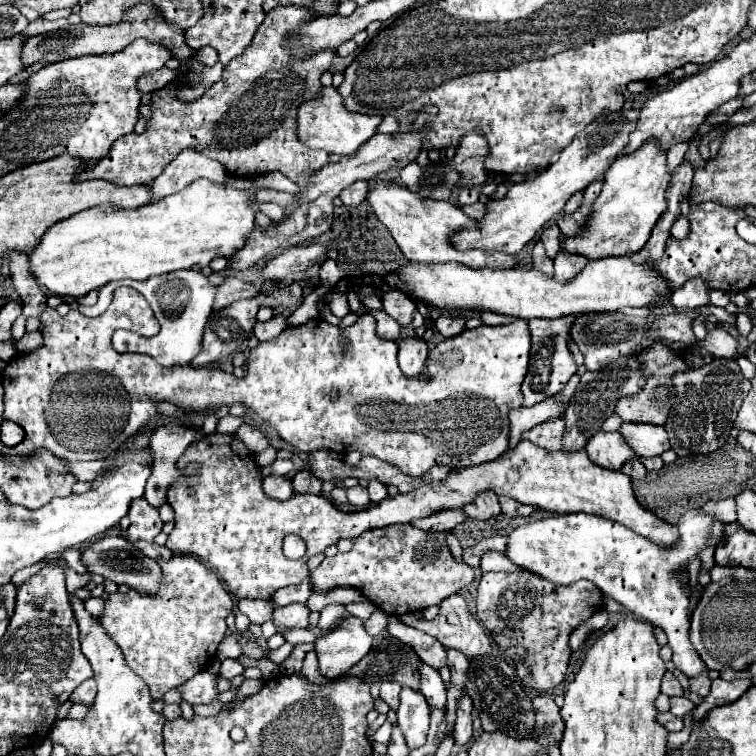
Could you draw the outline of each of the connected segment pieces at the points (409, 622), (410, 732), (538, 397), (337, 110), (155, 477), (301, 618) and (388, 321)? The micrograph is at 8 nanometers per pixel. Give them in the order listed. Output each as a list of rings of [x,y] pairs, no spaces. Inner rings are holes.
[[[450,595],[446,597],[442,603],[440,603],[440,613],[436,619],[432,621],[426,621],[426,619],[416,619],[413,614],[404,614],[399,617],[400,620],[407,626],[412,627],[412,629],[418,629],[418,631],[424,631],[432,637],[436,637],[442,645],[450,647],[450,649],[458,649],[462,651],[466,657],[474,659],[474,657],[480,657],[480,655],[488,655],[488,653],[500,653],[504,659],[510,659],[512,657],[526,657],[526,651],[522,647],[510,647],[510,649],[498,649],[496,645],[492,645],[490,637],[486,635],[486,629],[474,619],[474,615],[470,613],[466,601],[462,595]]]
[[[402,689],[400,707],[398,707],[398,725],[406,737],[410,749],[422,747],[426,743],[430,709],[426,699],[416,689]]]
[[[562,317],[562,319],[528,319],[528,329],[532,335],[532,347],[530,347],[530,367],[522,383],[524,393],[524,405],[532,407],[564,389],[568,379],[578,371],[578,365],[572,357],[572,351],[568,349],[570,341],[570,325],[576,317]],[[542,361],[542,363],[534,363]]]
[[[322,87],[318,99],[304,101],[298,109],[296,125],[298,125],[298,139],[310,149],[324,149],[326,153],[338,155],[352,155],[364,141],[368,141],[382,119],[374,115],[360,115],[352,113],[344,107],[342,95],[334,87]]]
[[[164,423],[154,429],[150,439],[154,467],[144,493],[144,499],[154,507],[166,503],[168,485],[180,475],[180,471],[176,469],[176,461],[186,451],[186,447],[194,441],[194,437],[196,437],[196,429],[182,427],[176,423]]]
[[[286,605],[274,611],[274,625],[280,627],[308,627],[310,609],[306,605]]]
[[[380,309],[370,311],[370,313],[372,313],[374,319],[376,319],[376,333],[378,333],[378,337],[396,341],[398,335],[400,335],[400,325],[398,325],[390,315],[386,315],[386,313],[380,311]]]

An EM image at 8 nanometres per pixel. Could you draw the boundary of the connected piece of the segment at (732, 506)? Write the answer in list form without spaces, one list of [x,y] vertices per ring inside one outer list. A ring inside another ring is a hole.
[[[735,498],[708,501],[700,509],[706,511],[706,513],[710,513],[712,517],[722,517],[722,523],[730,523],[730,521],[737,520]]]

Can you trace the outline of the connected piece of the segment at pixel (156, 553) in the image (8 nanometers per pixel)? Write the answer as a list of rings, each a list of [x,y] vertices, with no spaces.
[[[138,541],[138,543],[134,543],[134,547],[136,547],[138,551],[142,551],[144,555],[152,557],[152,559],[170,559],[170,557],[174,555],[172,551],[168,551],[166,547],[158,545],[158,543],[148,543],[148,541]]]

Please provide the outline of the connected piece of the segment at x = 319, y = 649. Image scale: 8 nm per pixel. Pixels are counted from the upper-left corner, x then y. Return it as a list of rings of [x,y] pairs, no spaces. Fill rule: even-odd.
[[[344,617],[330,633],[314,641],[314,653],[318,655],[318,669],[326,679],[336,679],[354,667],[370,649],[372,637],[364,631],[364,623],[358,617]]]

